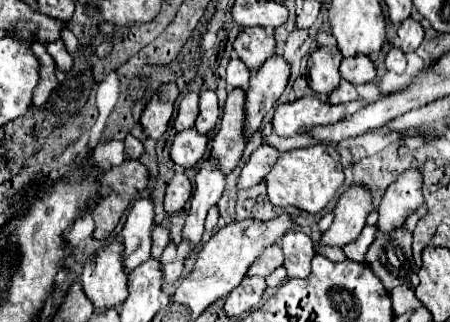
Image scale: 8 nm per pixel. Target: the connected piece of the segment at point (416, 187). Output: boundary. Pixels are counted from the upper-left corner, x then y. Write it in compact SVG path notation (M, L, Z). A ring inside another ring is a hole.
M408 169L386 189L378 213L378 229L380 231L392 231L394 227L400 227L404 219L414 213L424 203L422 197L422 171L420 169Z

